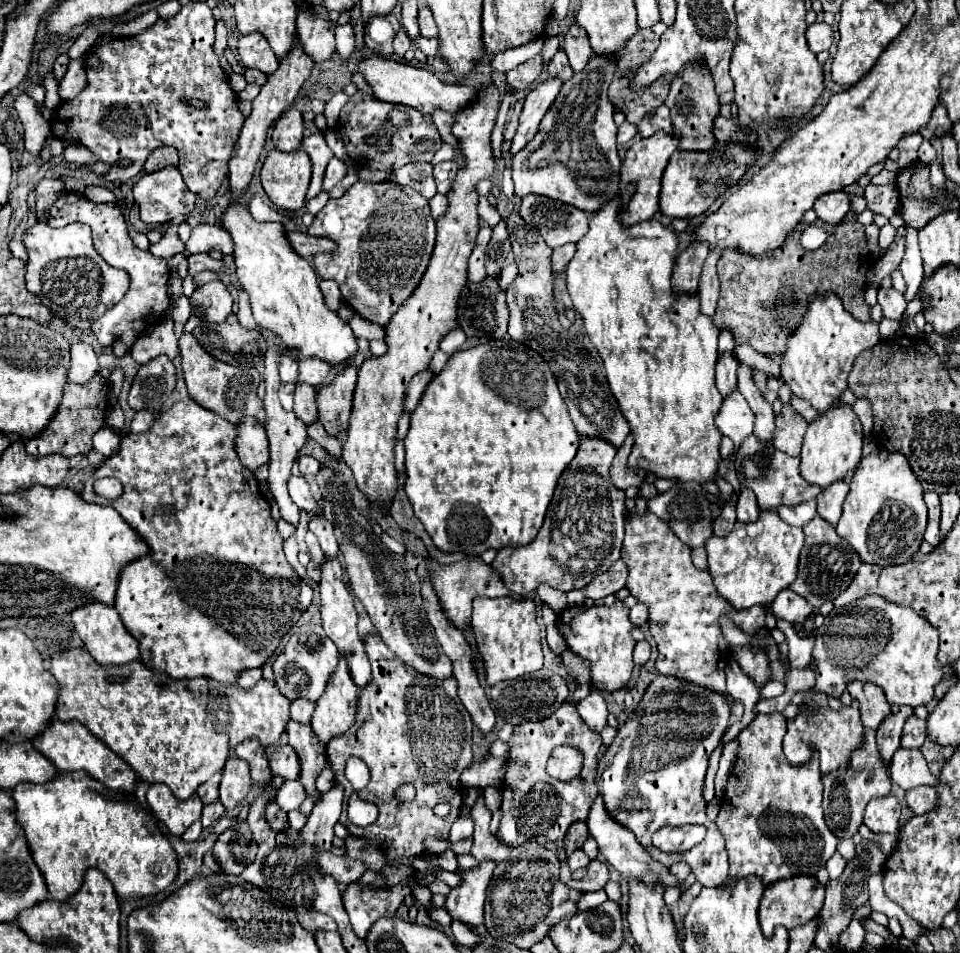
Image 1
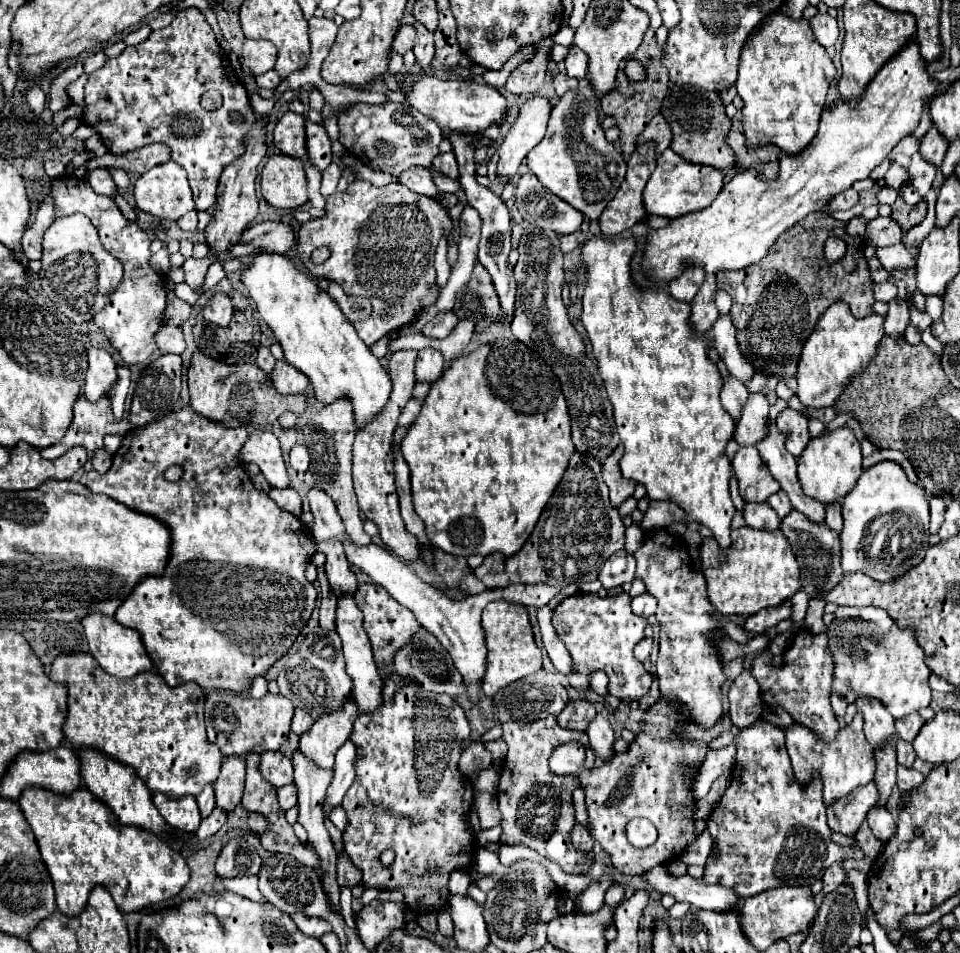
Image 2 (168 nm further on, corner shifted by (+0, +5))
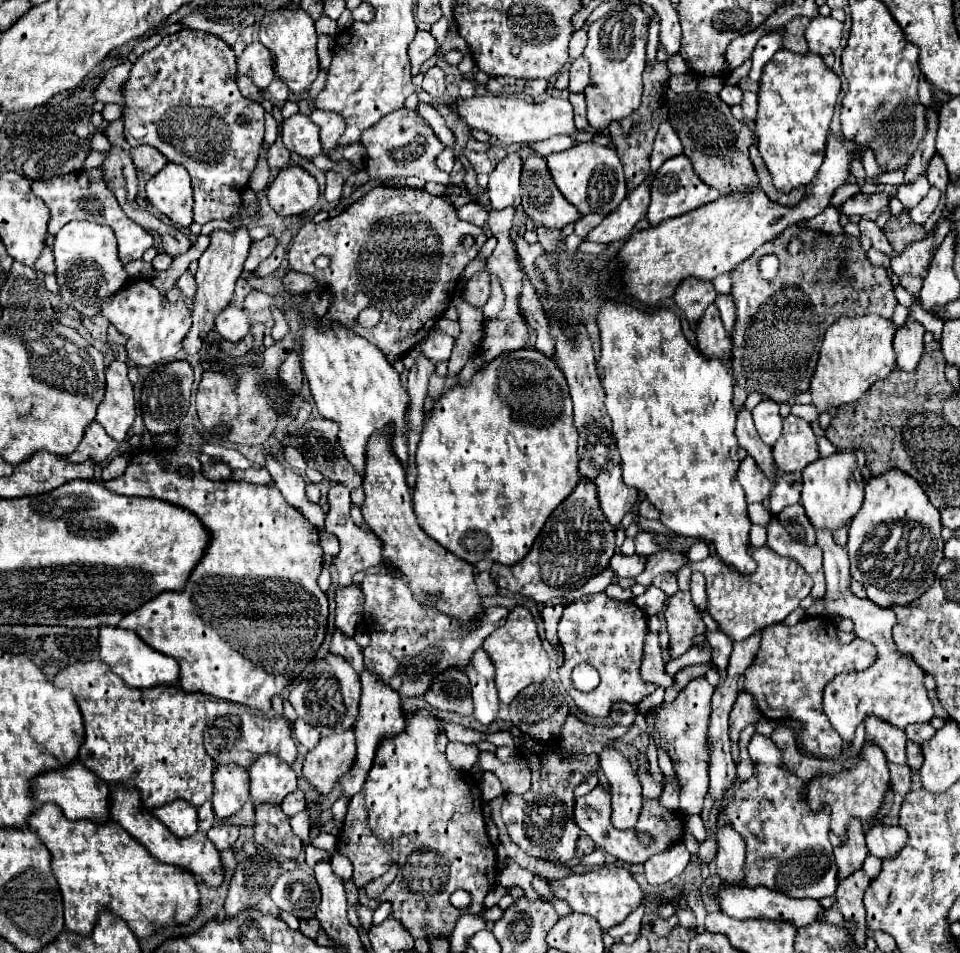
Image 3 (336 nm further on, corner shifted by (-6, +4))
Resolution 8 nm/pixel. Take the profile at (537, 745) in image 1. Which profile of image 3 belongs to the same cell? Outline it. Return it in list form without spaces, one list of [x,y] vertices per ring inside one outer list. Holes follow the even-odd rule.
[[[512,727],[510,733],[528,759],[532,769],[532,787],[524,795],[504,795],[502,819],[508,827],[508,835],[522,851],[536,859],[566,863],[576,857],[576,839],[580,837],[580,827],[572,815],[576,803],[574,789],[600,769],[600,759],[596,755],[562,757],[552,743],[522,735],[518,727]]]

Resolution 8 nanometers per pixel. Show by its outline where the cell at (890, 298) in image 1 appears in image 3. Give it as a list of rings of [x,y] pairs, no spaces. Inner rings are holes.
[[[910,315],[904,325],[898,327],[894,335],[894,351],[896,351],[896,363],[904,371],[912,371],[918,365],[920,355],[924,353],[924,327],[914,321]]]

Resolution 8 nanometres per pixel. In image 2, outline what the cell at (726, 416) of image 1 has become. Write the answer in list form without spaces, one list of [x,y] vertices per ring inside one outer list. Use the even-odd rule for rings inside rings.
[[[750,394],[742,418],[738,420],[734,440],[740,446],[758,444],[768,432],[768,400],[764,394]]]

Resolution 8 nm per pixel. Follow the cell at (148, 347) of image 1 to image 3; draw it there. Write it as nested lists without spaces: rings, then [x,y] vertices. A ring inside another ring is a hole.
[[[244,225],[236,227],[234,233],[228,231],[212,231],[210,233],[210,247],[204,251],[204,255],[198,261],[198,273],[196,273],[196,299],[194,299],[194,309],[192,309],[192,327],[188,335],[182,339],[182,349],[188,355],[196,355],[200,351],[202,339],[208,335],[208,331],[214,327],[216,315],[230,305],[234,283],[242,273],[242,265],[246,261],[248,249],[252,245],[252,239],[248,235],[248,229]]]

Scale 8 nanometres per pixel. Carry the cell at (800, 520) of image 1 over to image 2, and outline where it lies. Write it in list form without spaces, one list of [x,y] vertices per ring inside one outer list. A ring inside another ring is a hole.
[[[778,490],[778,494],[772,494],[766,502],[774,508],[774,512],[776,512],[780,518],[784,518],[784,516],[792,510],[792,504],[790,504],[790,500],[788,500],[788,496],[786,496],[784,490]]]

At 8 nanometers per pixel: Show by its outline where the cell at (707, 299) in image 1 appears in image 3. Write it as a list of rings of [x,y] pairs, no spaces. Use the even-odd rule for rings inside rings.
[[[714,303],[706,307],[704,315],[696,323],[696,341],[704,357],[718,357],[718,359],[730,357],[732,341],[722,327],[720,311]]]

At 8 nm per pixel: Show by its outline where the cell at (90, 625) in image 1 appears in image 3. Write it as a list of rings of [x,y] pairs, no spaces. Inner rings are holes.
[[[100,627],[100,637],[98,637],[98,645],[100,645],[100,659],[104,663],[110,665],[110,669],[124,679],[126,685],[130,687],[152,687],[152,685],[162,685],[162,683],[178,683],[178,663],[176,659],[158,653],[156,649],[148,647],[134,631],[130,629],[120,629],[120,627]]]

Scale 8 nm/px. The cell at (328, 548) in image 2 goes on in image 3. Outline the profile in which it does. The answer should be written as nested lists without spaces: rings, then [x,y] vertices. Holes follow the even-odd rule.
[[[350,583],[348,587],[338,587],[334,601],[336,601],[336,627],[352,637],[352,631],[362,619],[364,593],[360,585]]]

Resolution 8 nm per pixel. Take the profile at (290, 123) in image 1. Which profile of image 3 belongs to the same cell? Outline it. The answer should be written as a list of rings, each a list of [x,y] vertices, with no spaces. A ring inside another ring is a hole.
[[[292,115],[282,123],[282,141],[284,145],[294,145],[294,153],[304,159],[312,159],[322,153],[318,125],[310,121],[306,115]]]

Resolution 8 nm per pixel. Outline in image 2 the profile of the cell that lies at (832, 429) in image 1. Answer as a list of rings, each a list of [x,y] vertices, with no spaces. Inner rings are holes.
[[[838,428],[828,432],[816,440],[812,440],[802,456],[798,458],[798,480],[808,498],[830,506],[834,502],[842,502],[842,498],[856,486],[856,480],[862,474],[862,454],[860,442],[854,438],[852,430]]]

